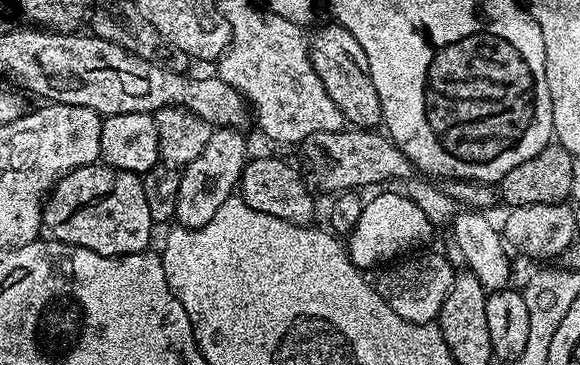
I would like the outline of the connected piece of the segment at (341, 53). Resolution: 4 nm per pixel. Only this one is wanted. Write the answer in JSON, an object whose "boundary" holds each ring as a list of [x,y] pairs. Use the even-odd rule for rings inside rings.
{"boundary":[[[335,22],[318,31],[309,43],[311,63],[322,78],[326,92],[342,110],[345,121],[353,127],[375,129],[382,121],[381,99],[373,84],[373,75],[361,43],[348,28]]]}

